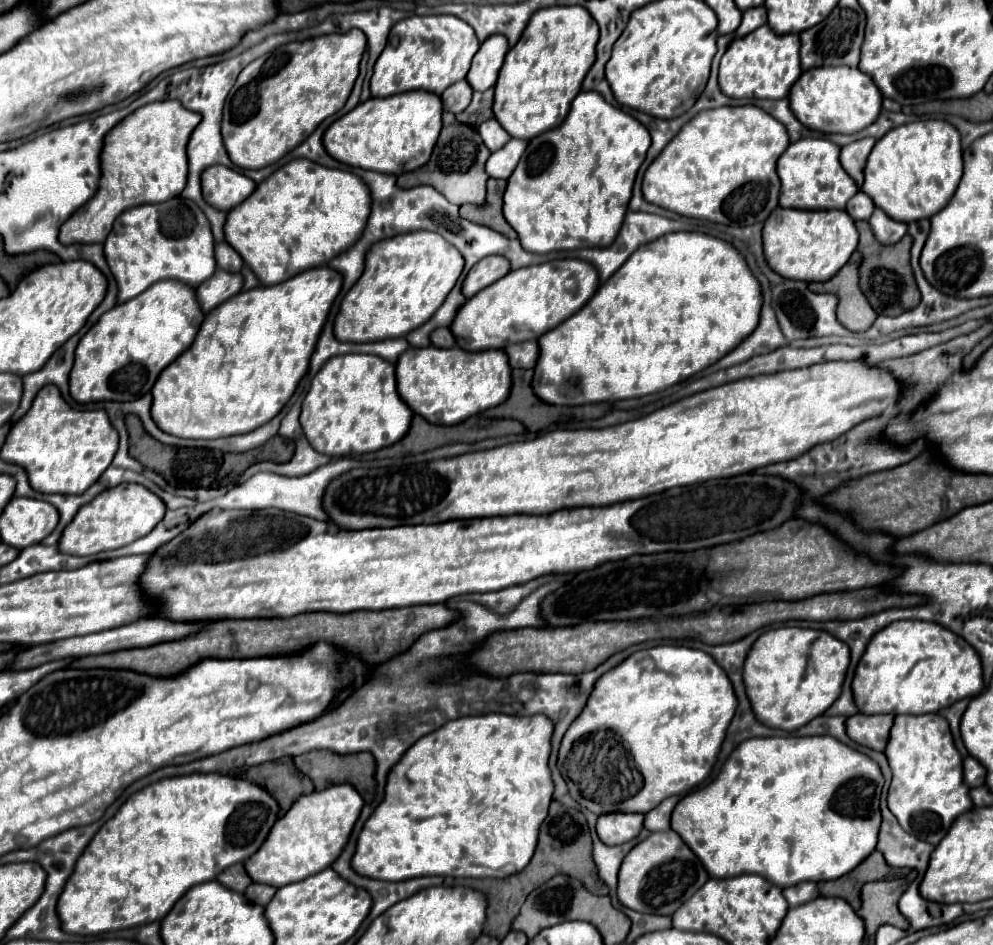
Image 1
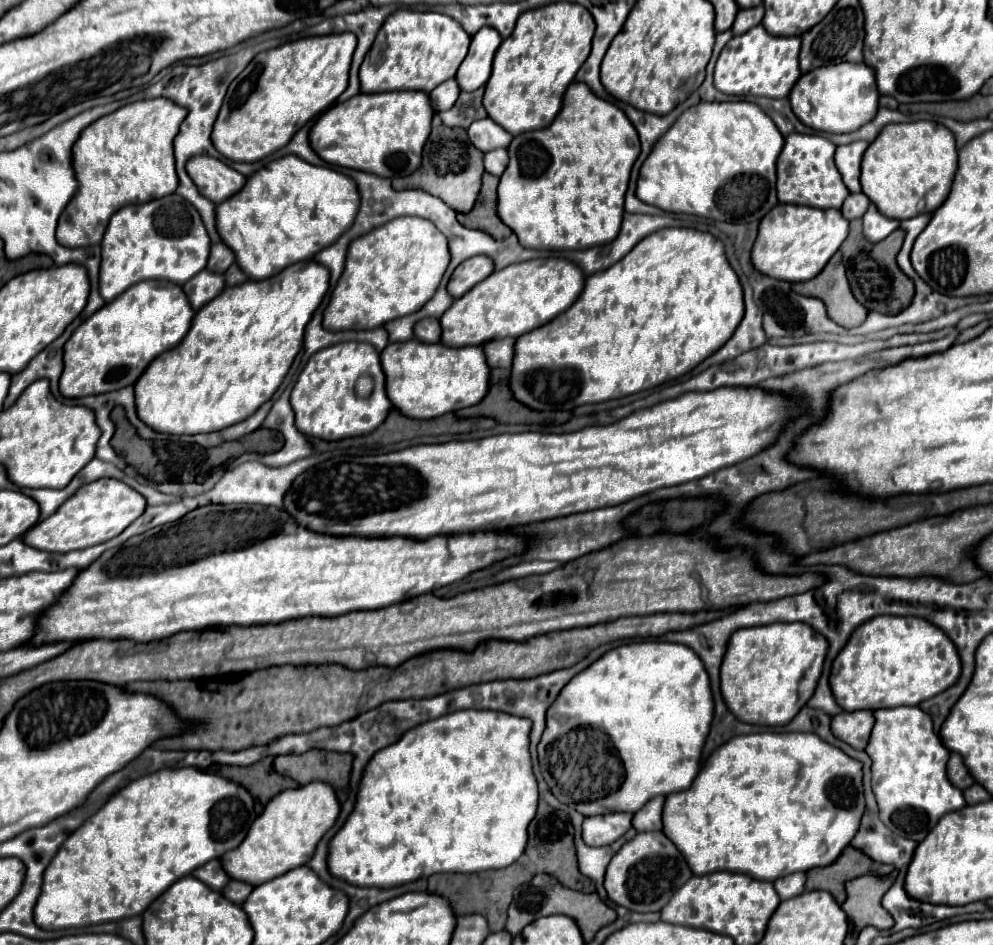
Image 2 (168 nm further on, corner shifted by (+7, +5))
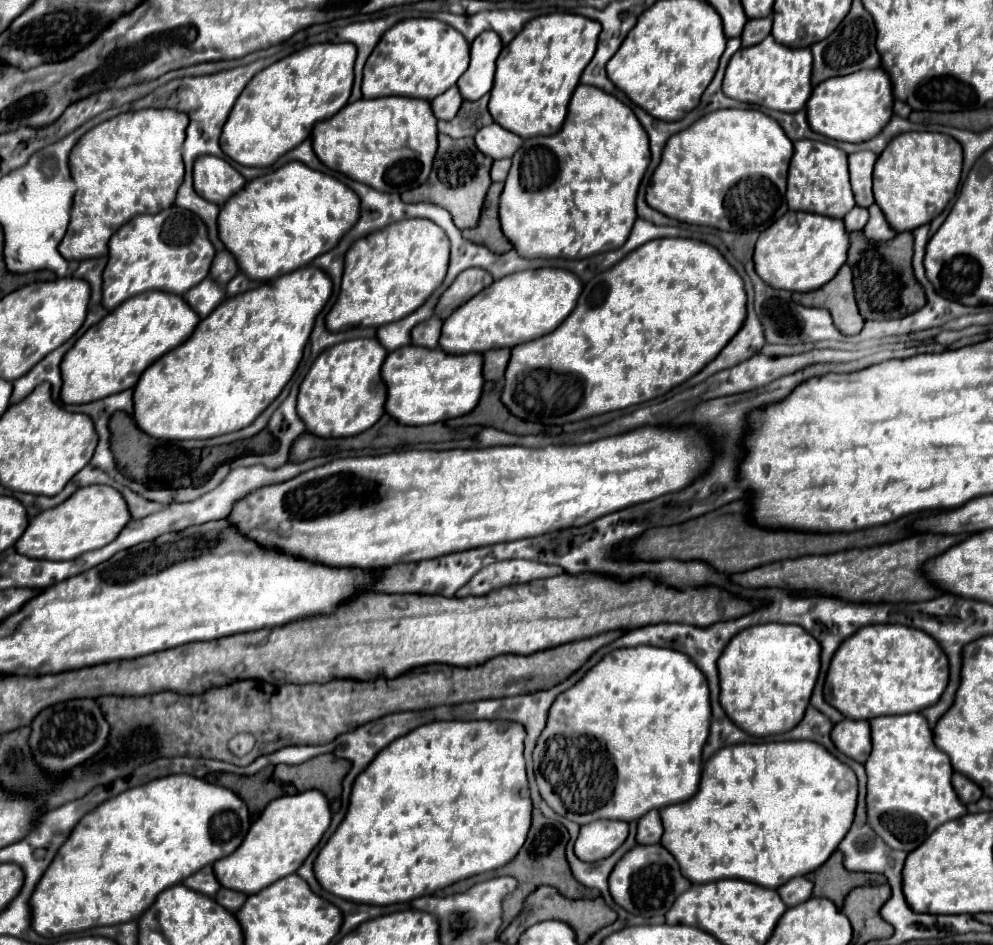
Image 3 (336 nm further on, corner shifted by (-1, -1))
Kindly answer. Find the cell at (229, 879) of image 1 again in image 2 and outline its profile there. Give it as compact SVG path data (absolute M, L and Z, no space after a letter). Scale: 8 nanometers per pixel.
M220 860L206 862L206 864L200 866L198 870L194 870L192 876L198 878L198 880L202 880L204 884L208 884L212 890L222 890L222 888L230 882L230 876L228 876L226 870L222 868L222 862L220 862Z

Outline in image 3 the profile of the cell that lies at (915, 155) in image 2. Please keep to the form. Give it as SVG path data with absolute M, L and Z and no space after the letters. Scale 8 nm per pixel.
M906 132L896 136L878 156L874 168L874 198L896 232L930 224L956 196L962 174L960 144L940 132Z

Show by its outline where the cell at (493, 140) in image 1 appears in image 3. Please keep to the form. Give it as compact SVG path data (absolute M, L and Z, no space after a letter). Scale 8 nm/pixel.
M490 124L484 126L476 132L476 146L480 152L484 152L486 156L494 158L494 160L502 160L502 158L510 158L522 144L522 138L516 136L514 132L502 128L500 124Z

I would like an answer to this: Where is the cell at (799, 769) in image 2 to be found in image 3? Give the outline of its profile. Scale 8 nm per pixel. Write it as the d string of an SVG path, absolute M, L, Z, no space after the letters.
M798 740L798 742L764 742L764 744L734 744L734 746L724 746L720 748L706 764L702 770L702 782L700 790L694 798L682 802L682 804L672 804L660 810L660 818L664 824L664 836L660 844L672 852L676 862L680 864L680 870L684 872L684 878L688 878L692 884L696 882L716 882L722 878L742 878L754 884L760 884L764 888L780 888L794 876L808 874L822 866L830 854L838 848L840 840L846 836L846 832L852 826L854 820L854 810L856 810L856 798L858 798L858 782L854 772L842 764L838 758L834 758L822 744L808 742L808 740Z

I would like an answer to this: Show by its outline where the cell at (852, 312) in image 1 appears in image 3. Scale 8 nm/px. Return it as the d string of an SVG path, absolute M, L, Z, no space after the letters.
M844 264L838 274L818 290L794 294L792 300L796 304L804 304L808 308L826 308L842 334L858 334L864 328L864 318L858 312L854 300L852 272L848 264Z

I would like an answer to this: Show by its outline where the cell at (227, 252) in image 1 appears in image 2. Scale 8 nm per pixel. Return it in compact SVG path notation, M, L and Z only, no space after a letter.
M222 242L220 244L212 244L212 250L210 250L210 258L208 258L208 266L206 268L224 274L234 260L236 258L234 258L232 250L226 244L222 244Z

